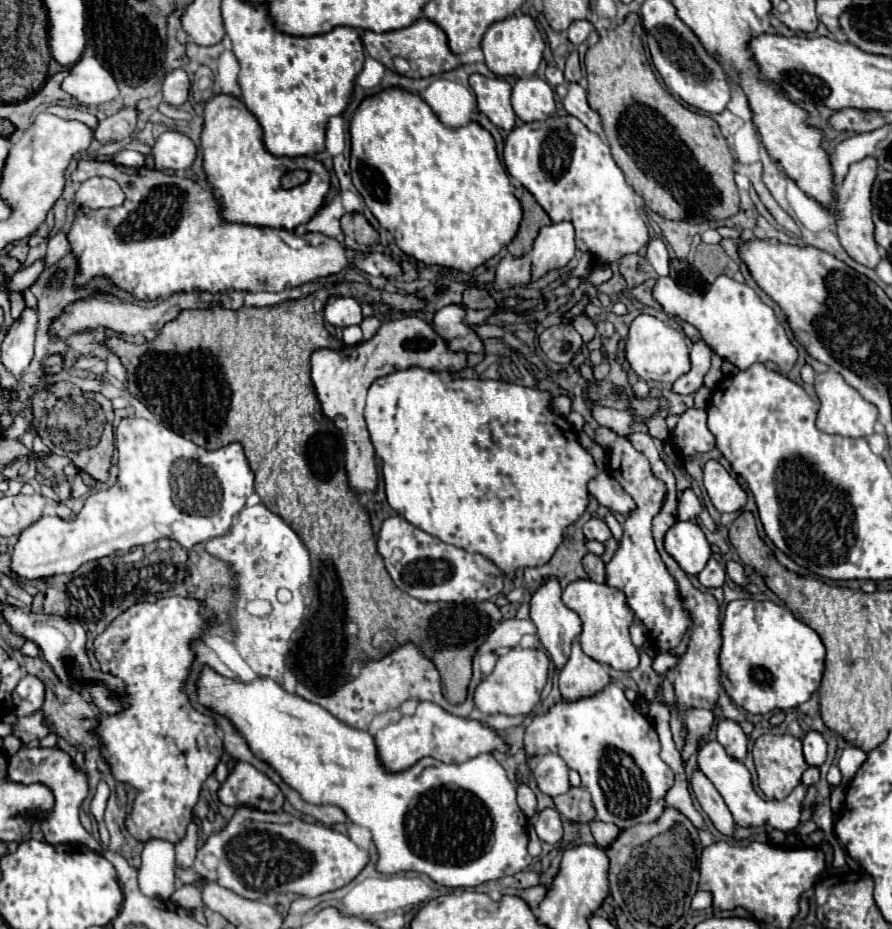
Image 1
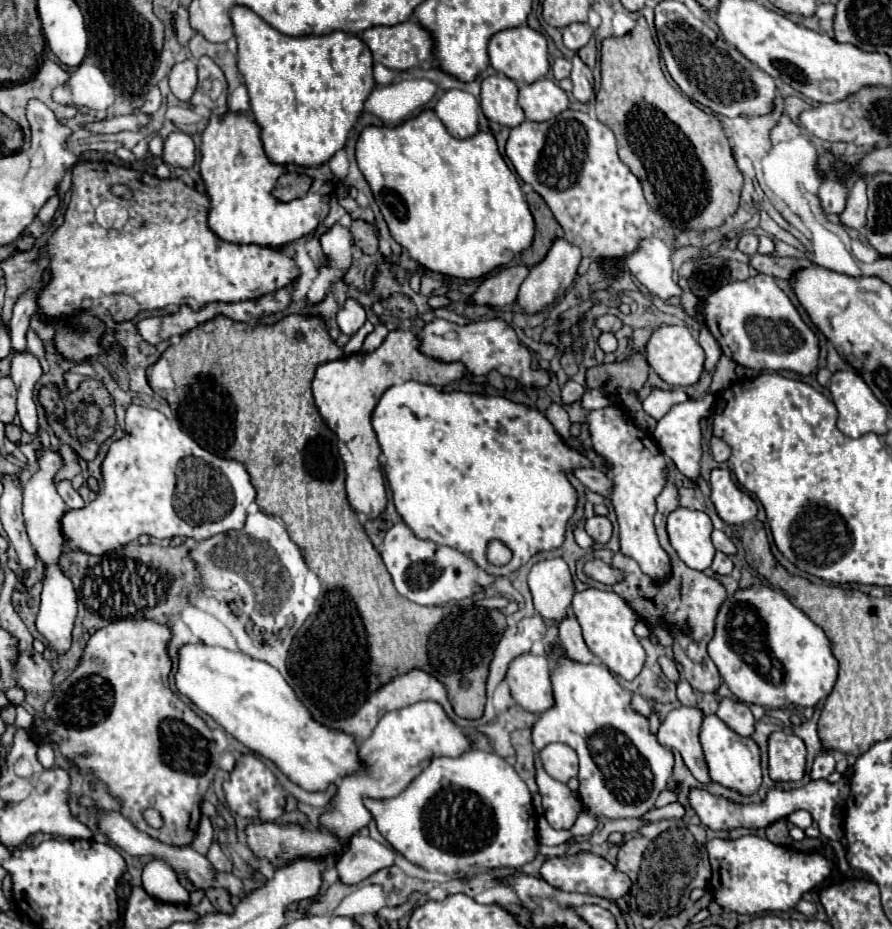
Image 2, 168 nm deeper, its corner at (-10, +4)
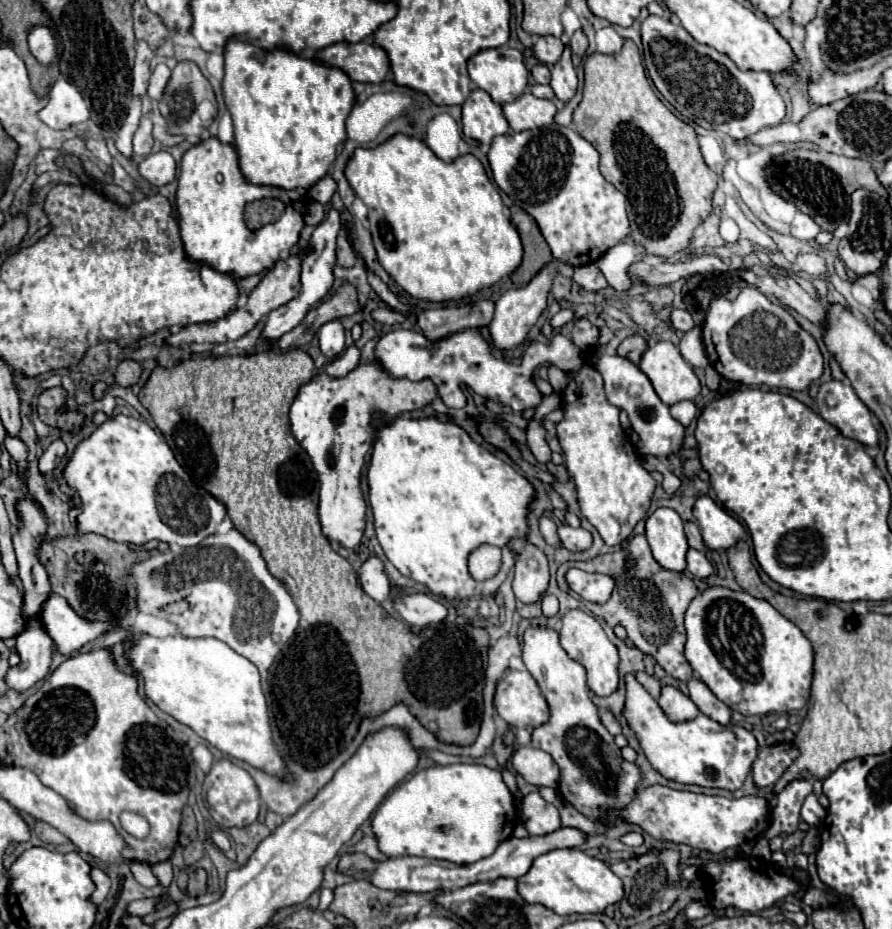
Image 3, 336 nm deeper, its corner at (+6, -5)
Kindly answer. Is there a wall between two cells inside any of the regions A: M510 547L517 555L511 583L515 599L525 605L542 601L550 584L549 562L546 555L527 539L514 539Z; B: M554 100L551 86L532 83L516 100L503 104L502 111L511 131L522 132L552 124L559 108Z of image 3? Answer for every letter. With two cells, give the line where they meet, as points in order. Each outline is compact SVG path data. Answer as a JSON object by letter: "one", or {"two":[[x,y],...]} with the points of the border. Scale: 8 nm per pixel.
{"A":"one","B":{"two":[[527,90],[537,97],[553,101]]}}

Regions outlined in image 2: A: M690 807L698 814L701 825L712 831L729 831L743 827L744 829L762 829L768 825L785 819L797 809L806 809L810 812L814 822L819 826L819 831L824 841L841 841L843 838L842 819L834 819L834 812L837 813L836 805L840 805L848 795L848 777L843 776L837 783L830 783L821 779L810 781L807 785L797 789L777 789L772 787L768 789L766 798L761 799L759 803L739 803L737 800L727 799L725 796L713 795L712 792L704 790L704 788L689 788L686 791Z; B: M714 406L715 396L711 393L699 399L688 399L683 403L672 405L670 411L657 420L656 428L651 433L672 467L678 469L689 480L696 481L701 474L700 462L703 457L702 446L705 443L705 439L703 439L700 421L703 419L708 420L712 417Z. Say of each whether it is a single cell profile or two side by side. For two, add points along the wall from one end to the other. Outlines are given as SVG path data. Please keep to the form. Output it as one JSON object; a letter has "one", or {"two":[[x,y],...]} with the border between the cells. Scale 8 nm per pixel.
{"A":"one","B":"one"}

